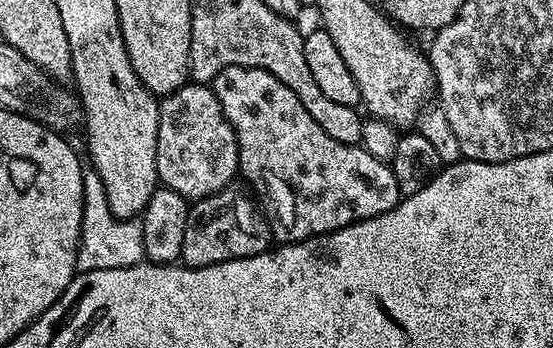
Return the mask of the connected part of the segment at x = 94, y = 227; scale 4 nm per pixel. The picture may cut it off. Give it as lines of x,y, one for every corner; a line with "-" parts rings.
85,168
82,179
82,227
80,245
76,249
76,268
81,273
90,271
110,271
131,265
139,265
145,260
142,247
142,227
139,220
116,217
106,203
106,191
96,170

